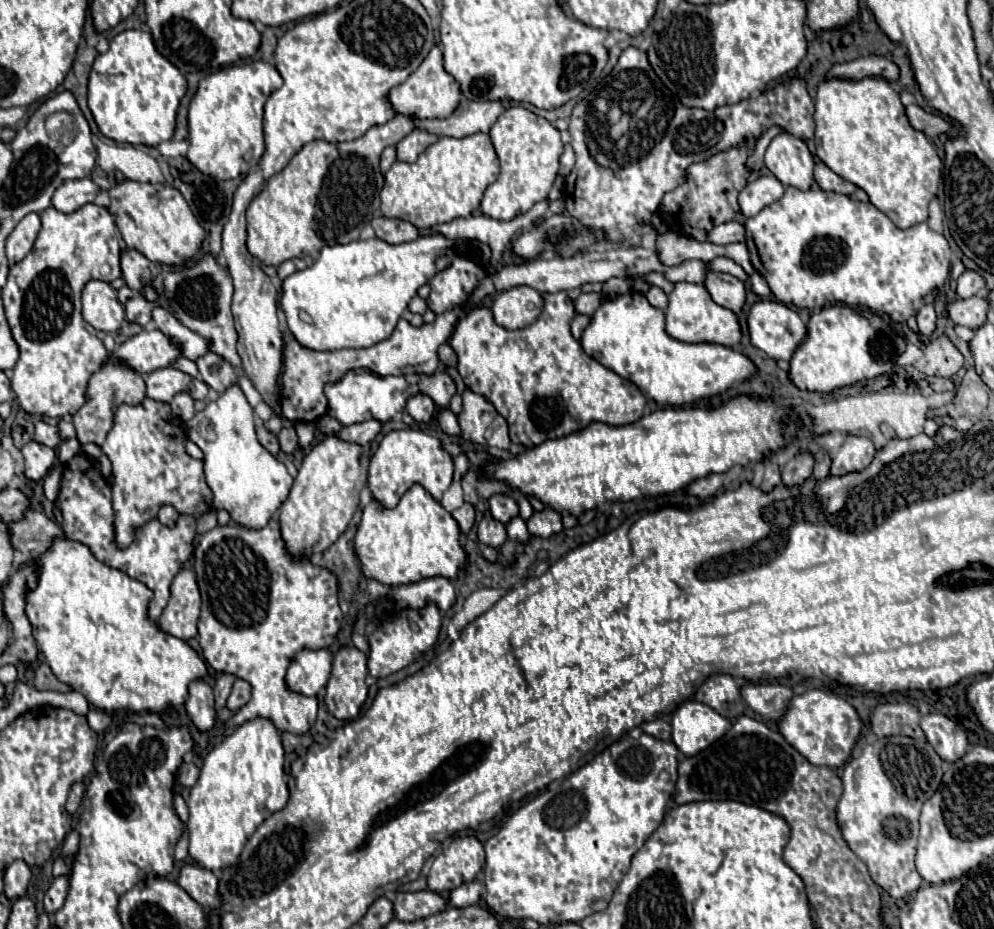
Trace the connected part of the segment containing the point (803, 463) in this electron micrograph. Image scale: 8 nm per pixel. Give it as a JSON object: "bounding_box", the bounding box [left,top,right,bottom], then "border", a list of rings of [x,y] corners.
{"bounding_box":[781,454,813,488],"border":[[[797,454],[781,472],[783,484],[787,488],[799,486],[811,478],[811,470],[813,470],[813,456],[811,454]]]}

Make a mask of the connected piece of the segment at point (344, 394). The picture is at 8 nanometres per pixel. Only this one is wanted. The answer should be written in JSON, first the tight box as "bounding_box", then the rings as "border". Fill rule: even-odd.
{"bounding_box":[325,368,409,424],"border":[[[361,368],[347,372],[347,376],[333,384],[325,386],[325,396],[329,400],[329,416],[337,418],[341,424],[357,424],[363,420],[379,420],[381,424],[395,418],[397,412],[405,410],[407,404],[409,380],[405,376],[375,376],[371,371]]]}

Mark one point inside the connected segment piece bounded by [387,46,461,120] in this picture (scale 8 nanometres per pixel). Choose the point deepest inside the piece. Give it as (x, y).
(429, 92)

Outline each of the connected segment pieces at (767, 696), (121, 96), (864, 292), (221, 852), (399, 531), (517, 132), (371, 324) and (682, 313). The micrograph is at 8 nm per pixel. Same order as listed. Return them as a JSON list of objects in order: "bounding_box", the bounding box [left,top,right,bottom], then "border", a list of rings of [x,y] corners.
[{"bounding_box":[741,682,793,720],"border":[[[747,682],[741,688],[743,700],[763,718],[779,720],[783,710],[787,708],[793,690],[783,684],[751,684]]]},{"bounding_box":[89,30,187,146],"border":[[[125,30],[117,34],[109,50],[95,58],[89,74],[89,108],[99,126],[99,132],[115,142],[125,142],[133,146],[137,144],[159,146],[161,142],[173,138],[177,106],[185,92],[187,80],[183,74],[157,52],[151,34],[143,30]]]},{"bounding_box":[745,186,951,322],"border":[[[789,186],[781,200],[745,220],[745,232],[755,270],[767,280],[779,302],[797,308],[823,308],[833,304],[867,306],[879,314],[887,314],[893,322],[907,322],[907,318],[917,316],[919,308],[927,304],[927,298],[939,294],[949,280],[951,248],[943,234],[933,232],[927,222],[901,230],[871,202],[859,202],[835,192],[799,192],[799,188]]]},{"bounding_box":[187,718,289,870],"border":[[[255,718],[241,724],[233,734],[229,734],[219,746],[215,746],[203,760],[201,774],[197,784],[191,788],[191,796],[187,800],[189,806],[189,856],[207,870],[221,870],[239,860],[239,854],[249,840],[249,836],[263,824],[263,820],[287,806],[289,790],[285,784],[285,750],[281,732],[267,718]]]},{"bounding_box":[355,484,467,586],"border":[[[413,484],[395,508],[385,508],[375,498],[363,508],[361,522],[355,534],[355,554],[367,578],[379,580],[389,586],[403,586],[429,576],[445,576],[449,580],[455,580],[459,574],[459,566],[467,560],[465,550],[459,544],[459,526],[455,518],[421,484]]]},{"bounding_box":[481,106,563,220],"border":[[[523,106],[505,110],[493,124],[489,138],[497,156],[501,158],[501,174],[485,190],[481,212],[495,220],[513,220],[519,214],[529,212],[537,202],[547,200],[547,194],[559,172],[563,142],[559,138],[559,130],[551,122]]]},{"bounding_box":[279,236,455,350],"border":[[[419,236],[405,244],[387,244],[379,238],[355,240],[349,244],[325,246],[313,266],[297,270],[283,280],[283,294],[279,298],[287,326],[295,340],[311,350],[339,350],[339,348],[369,348],[387,336],[397,326],[397,320],[405,312],[409,300],[417,294],[417,288],[431,280],[431,276],[451,264],[455,244],[445,236]]]},{"bounding_box":[665,282,741,346],"border":[[[677,282],[675,290],[669,294],[669,306],[665,310],[667,320],[667,334],[681,342],[709,342],[709,344],[721,344],[721,346],[737,346],[741,340],[741,328],[737,316],[715,304],[709,296],[709,292],[701,284],[689,284],[689,282]]]}]

